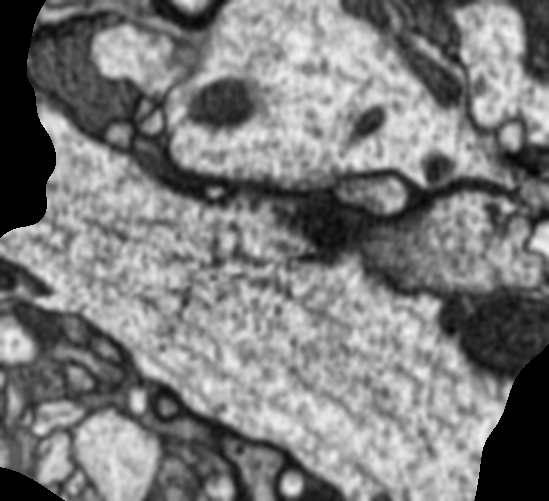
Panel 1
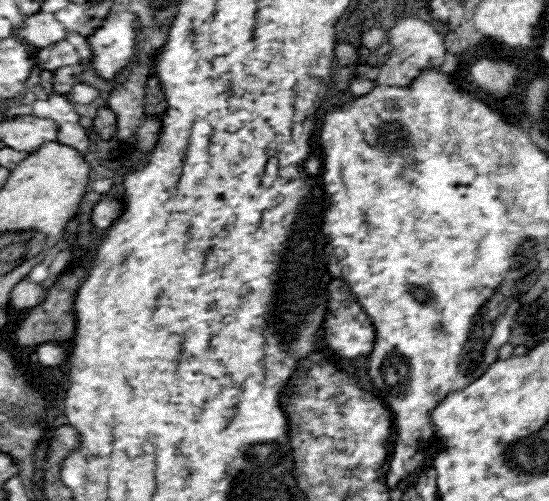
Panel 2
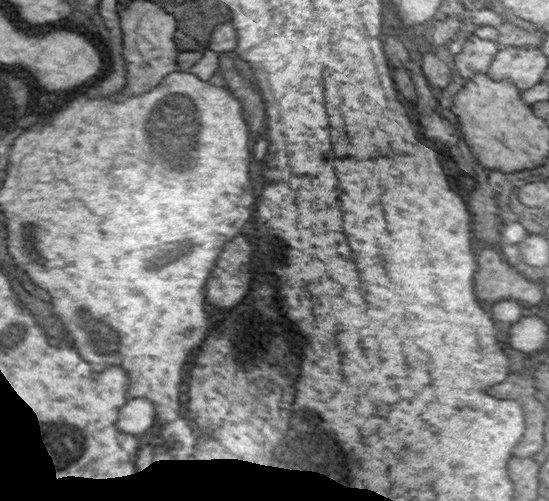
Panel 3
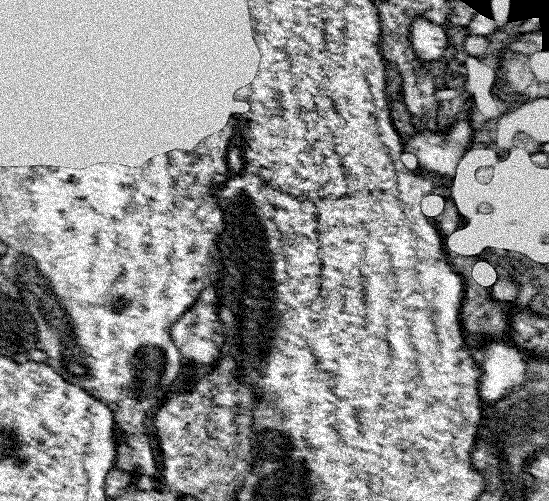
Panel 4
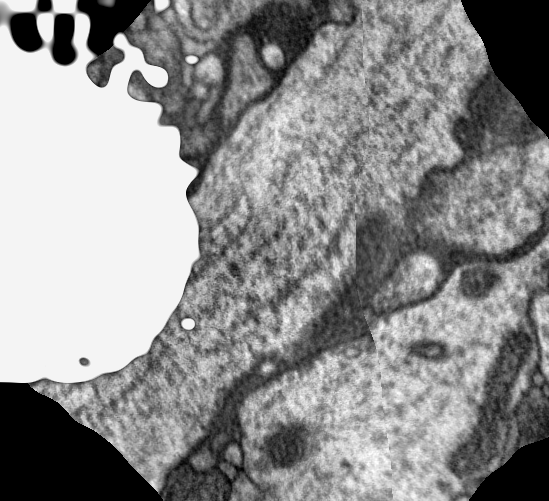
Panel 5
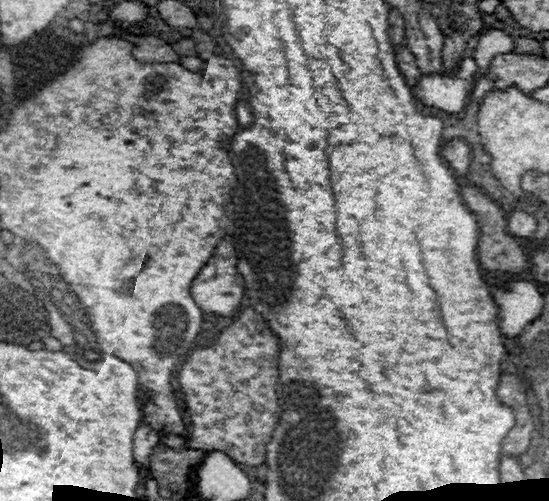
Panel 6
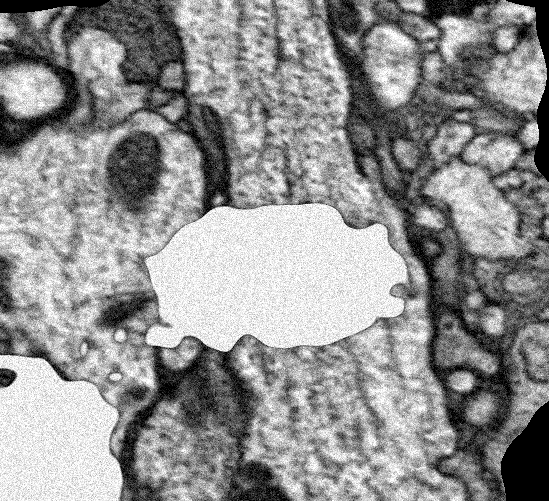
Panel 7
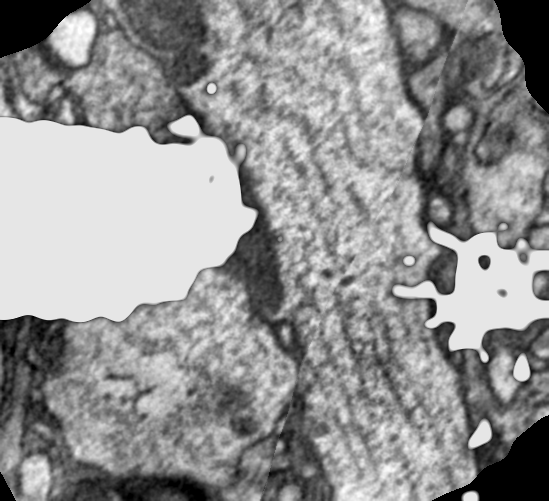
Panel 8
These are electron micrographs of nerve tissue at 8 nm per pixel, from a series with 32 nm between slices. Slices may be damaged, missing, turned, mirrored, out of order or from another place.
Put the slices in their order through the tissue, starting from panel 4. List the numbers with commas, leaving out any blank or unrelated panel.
4, 6, 8, 2, 5, 1, 7, 3

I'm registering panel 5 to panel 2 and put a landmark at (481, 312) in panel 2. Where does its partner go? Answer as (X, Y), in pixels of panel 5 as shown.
(491, 381)

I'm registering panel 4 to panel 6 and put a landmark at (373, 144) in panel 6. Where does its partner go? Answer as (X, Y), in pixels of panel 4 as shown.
(363, 199)

